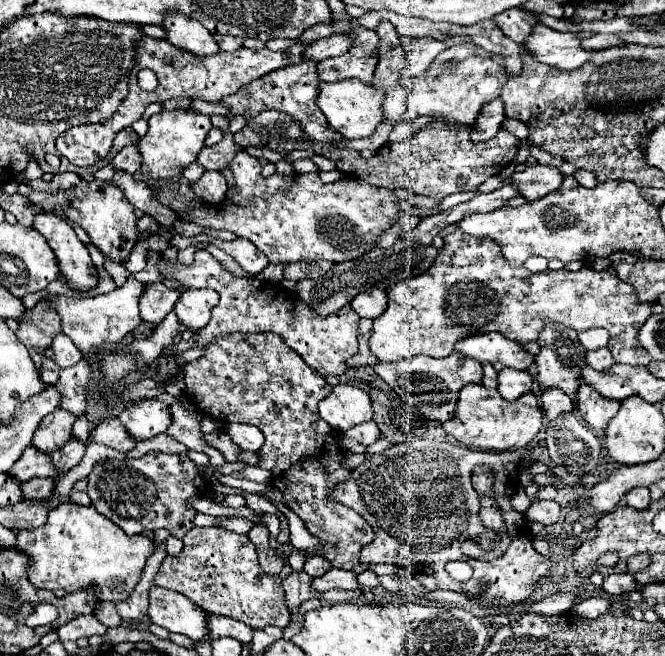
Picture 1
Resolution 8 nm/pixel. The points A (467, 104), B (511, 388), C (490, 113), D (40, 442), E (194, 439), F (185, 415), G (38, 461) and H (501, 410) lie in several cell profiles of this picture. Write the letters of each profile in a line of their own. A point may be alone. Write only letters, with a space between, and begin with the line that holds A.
A
B
C
D
E F
G
H

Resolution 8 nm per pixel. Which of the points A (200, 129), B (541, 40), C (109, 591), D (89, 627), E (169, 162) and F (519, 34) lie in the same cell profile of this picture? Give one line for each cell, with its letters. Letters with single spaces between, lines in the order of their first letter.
A E
B
C
D
F

